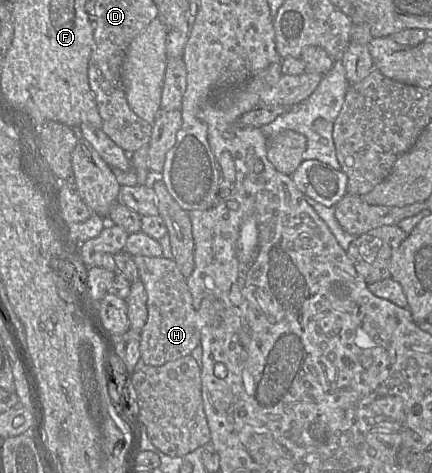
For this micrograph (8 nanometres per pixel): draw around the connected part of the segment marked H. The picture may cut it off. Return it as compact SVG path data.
M163 256L132 258L147 293L147 320L140 334L140 361L145 365L161 366L190 355L200 344L201 329L206 324L193 308L192 295L176 262Z

